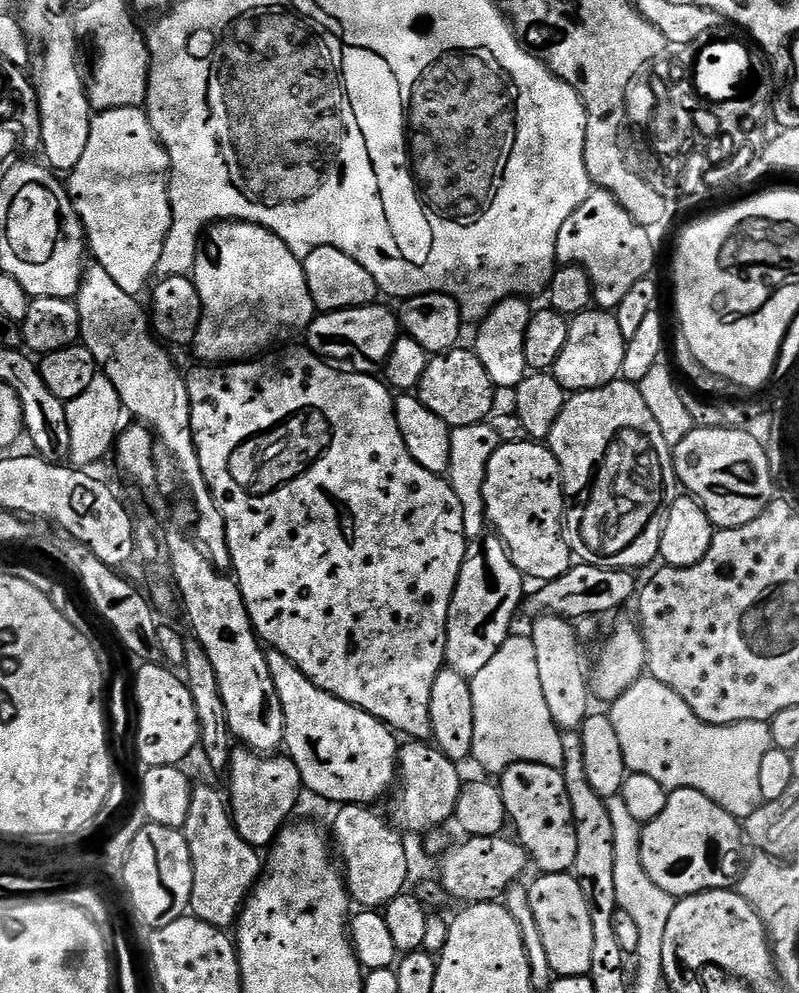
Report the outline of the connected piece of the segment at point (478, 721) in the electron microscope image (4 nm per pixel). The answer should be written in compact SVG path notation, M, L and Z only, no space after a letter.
M513 634L508 637L498 650L498 654L494 654L494 658L490 658L490 662L486 662L486 666L482 666L482 670L478 670L478 674L471 677L472 697L474 698L474 746L472 747L471 759L477 760L482 767L488 772L499 774L505 772L510 766L514 766L518 762L534 762L542 766L550 766L551 768L560 768L560 755L562 754L562 746L558 743L558 729L556 723L550 718L550 706L546 706L546 697L542 694L542 682L538 679L538 658L534 654L534 642L527 635L519 636Z

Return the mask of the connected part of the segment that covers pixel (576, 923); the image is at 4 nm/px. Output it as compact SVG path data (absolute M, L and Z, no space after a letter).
M567 872L537 875L533 884L527 885L530 910L534 910L534 922L538 922L538 934L542 934L542 946L546 946L546 958L556 976L587 976L591 970L594 947L594 925L591 906L582 892L576 877Z

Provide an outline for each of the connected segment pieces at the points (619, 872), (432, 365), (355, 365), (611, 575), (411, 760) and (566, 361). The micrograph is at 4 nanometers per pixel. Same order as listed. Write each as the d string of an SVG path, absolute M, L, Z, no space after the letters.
M620 806L612 813L614 822L614 881L617 895L617 906L621 911L630 914L638 930L654 935L660 940L666 934L666 922L670 922L670 910L674 910L676 900L662 886L654 886L650 882L650 874L642 870L642 850L640 834L642 826L634 818L630 818L630 810Z
M457 346L450 352L441 352L429 359L426 374L422 374L418 385L418 395L421 402L441 416L453 430L485 423L496 404L498 389L490 374L486 374L486 366L482 366L475 351L468 349L467 352L464 346Z
M377 302L337 312L319 313L306 329L308 351L329 362L347 366L353 372L372 374L377 371L375 368L383 369L402 329L397 313L393 309L391 312L390 309L383 308L382 304Z
M583 562L573 563L566 574L562 574L553 580L545 580L539 585L536 593L529 595L526 600L526 608L532 614L547 614L550 616L562 616L566 620L579 622L583 616L600 616L603 612L612 612L615 608L626 603L628 599L635 597L638 592L638 580L631 571L622 568L603 568Z
M408 742L398 752L398 789L400 797L396 800L396 809L391 819L401 829L426 834L439 829L456 815L458 794L462 787L457 761L446 758L439 748L428 742Z
M589 310L571 317L566 334L566 346L556 355L556 365L551 375L563 386L565 393L585 392L611 384L620 376L624 361L622 326L618 326L615 315L608 310Z

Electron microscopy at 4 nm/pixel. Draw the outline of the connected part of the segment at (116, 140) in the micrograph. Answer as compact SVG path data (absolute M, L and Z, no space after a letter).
M114 108L96 112L90 126L90 139L78 166L67 173L66 187L74 210L84 227L86 248L97 260L99 271L122 290L140 294L144 284L151 285L156 276L158 258L172 225L172 207L168 197L170 165L168 151L156 137L144 108Z

